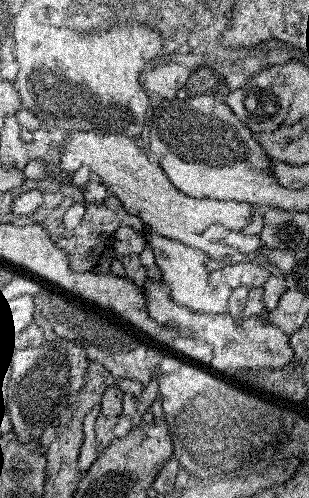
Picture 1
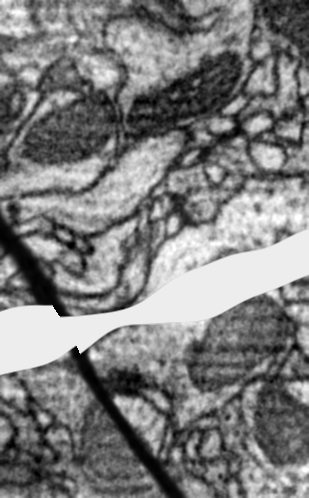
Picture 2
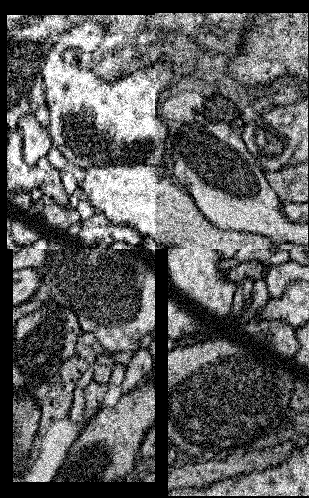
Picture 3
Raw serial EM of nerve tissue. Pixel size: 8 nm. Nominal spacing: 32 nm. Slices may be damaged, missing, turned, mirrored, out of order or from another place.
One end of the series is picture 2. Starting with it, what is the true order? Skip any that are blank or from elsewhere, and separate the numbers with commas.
2, 1, 3

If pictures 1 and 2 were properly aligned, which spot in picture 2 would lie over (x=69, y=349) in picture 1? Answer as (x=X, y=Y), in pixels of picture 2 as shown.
(x=258, y=383)

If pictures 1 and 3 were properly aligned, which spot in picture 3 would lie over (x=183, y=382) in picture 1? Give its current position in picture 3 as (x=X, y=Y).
(x=177, y=364)

